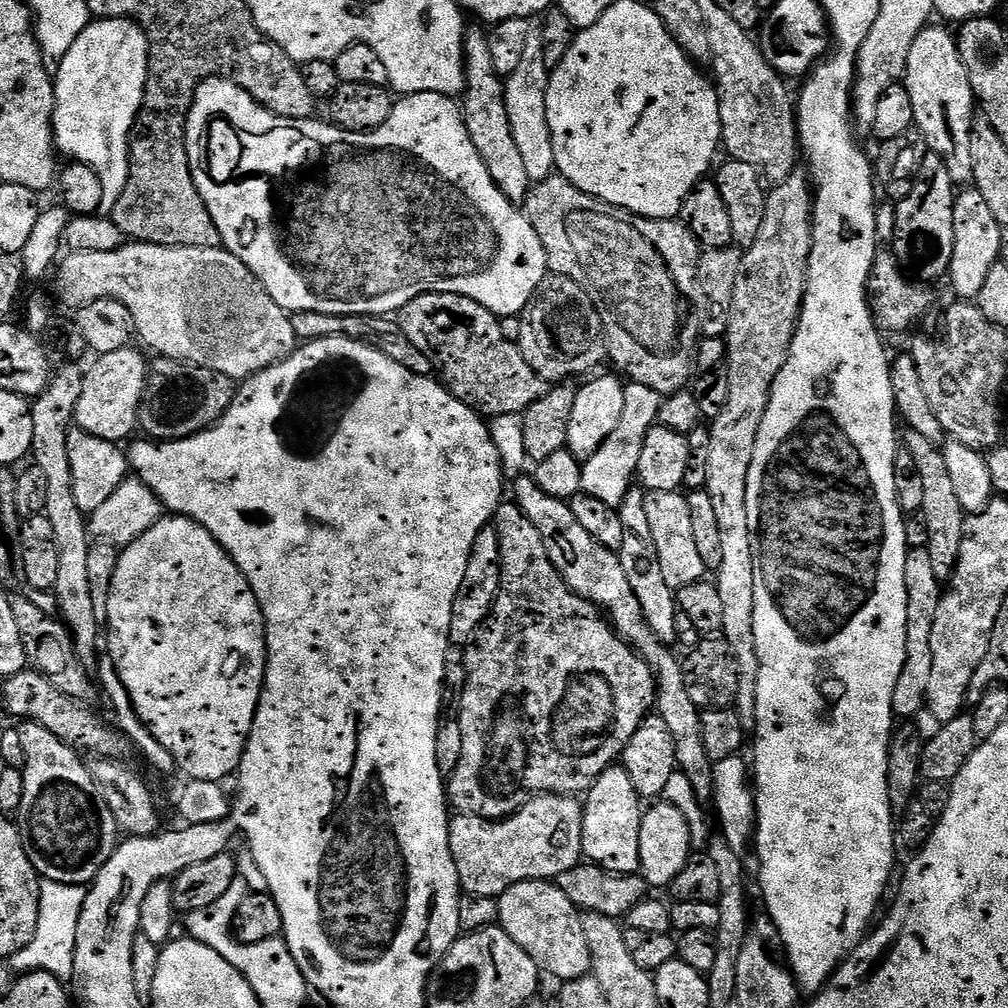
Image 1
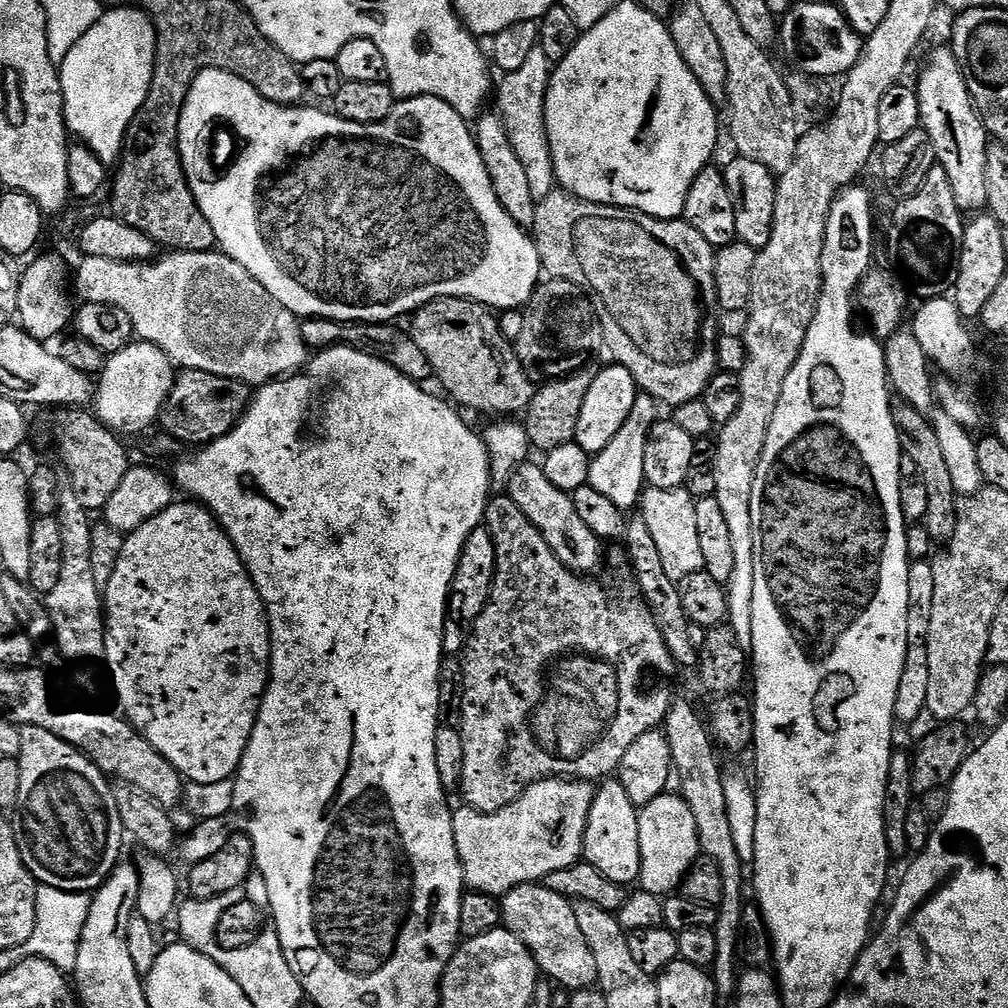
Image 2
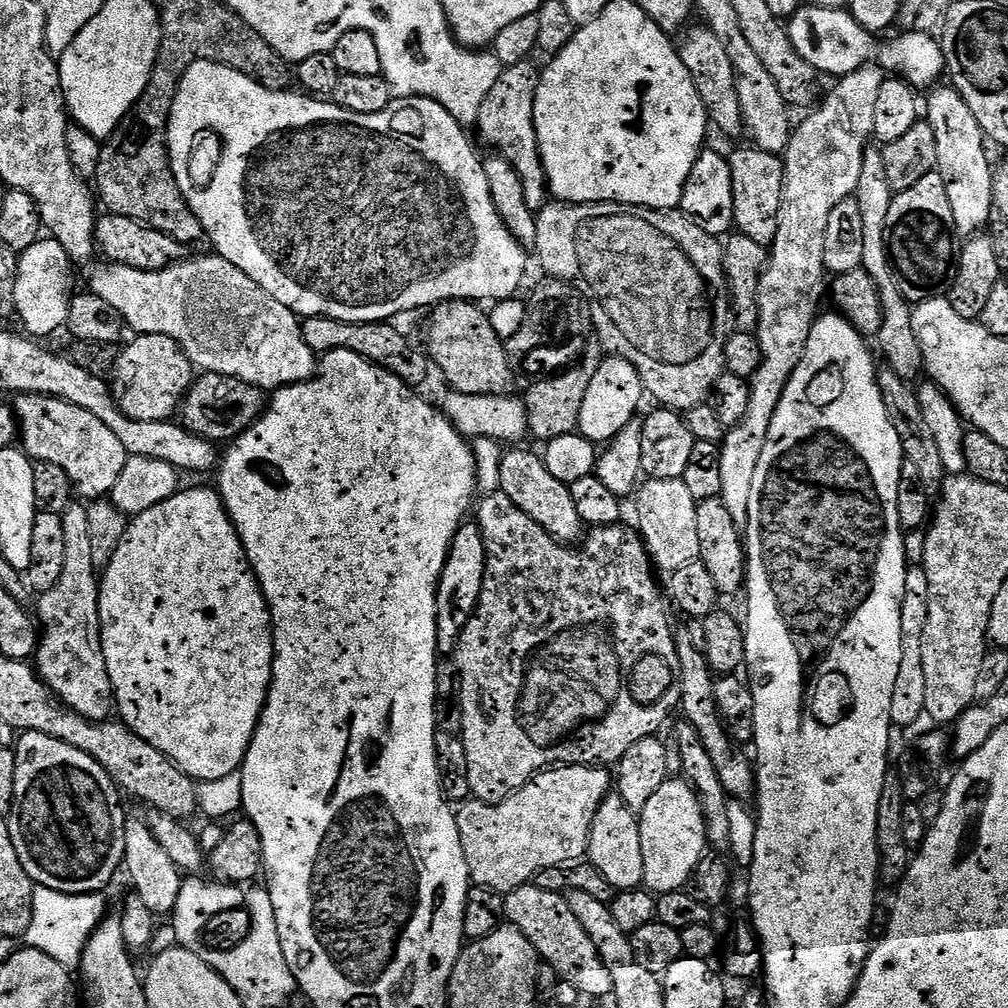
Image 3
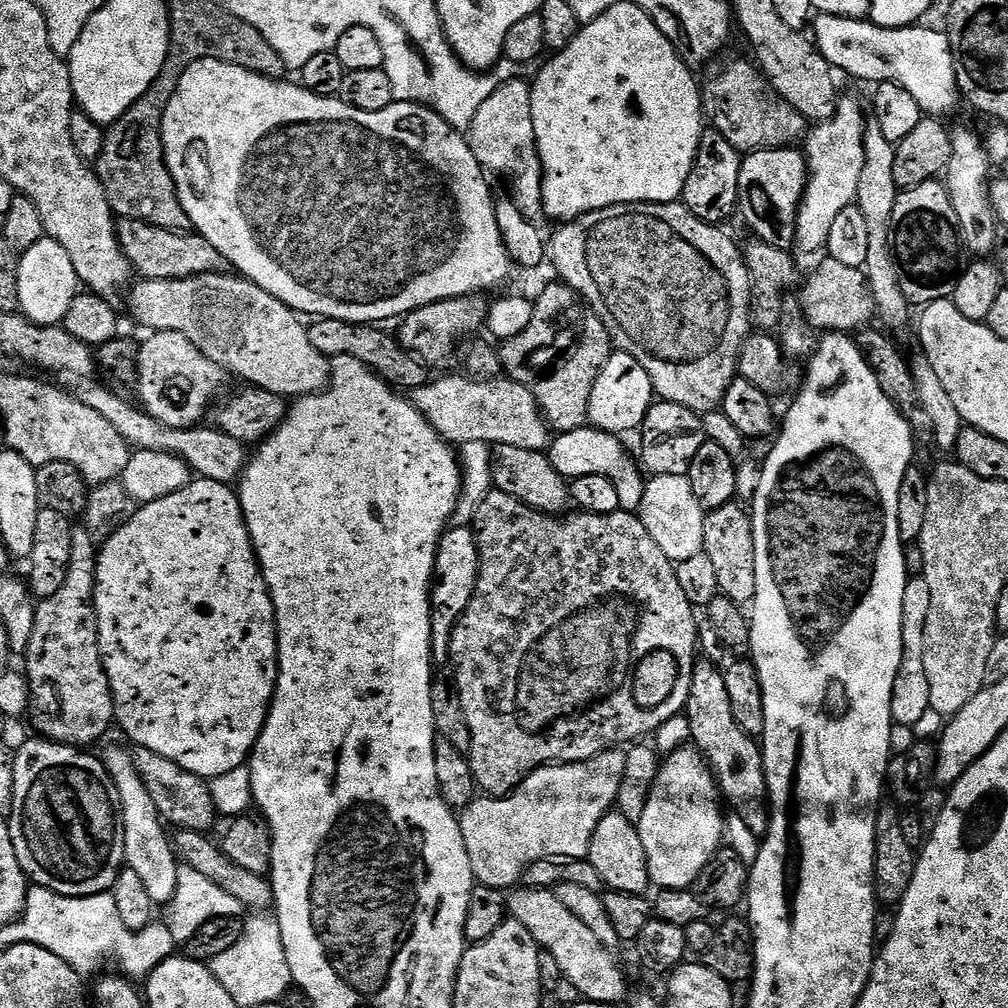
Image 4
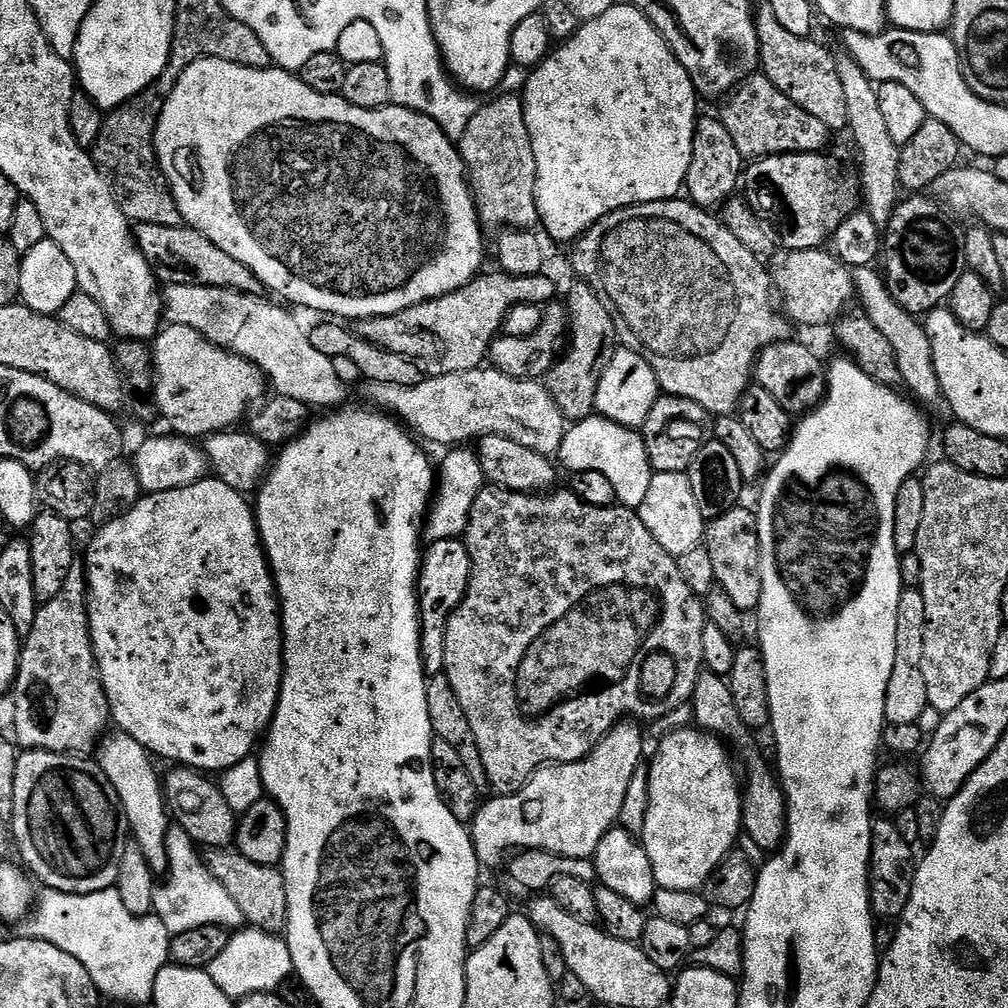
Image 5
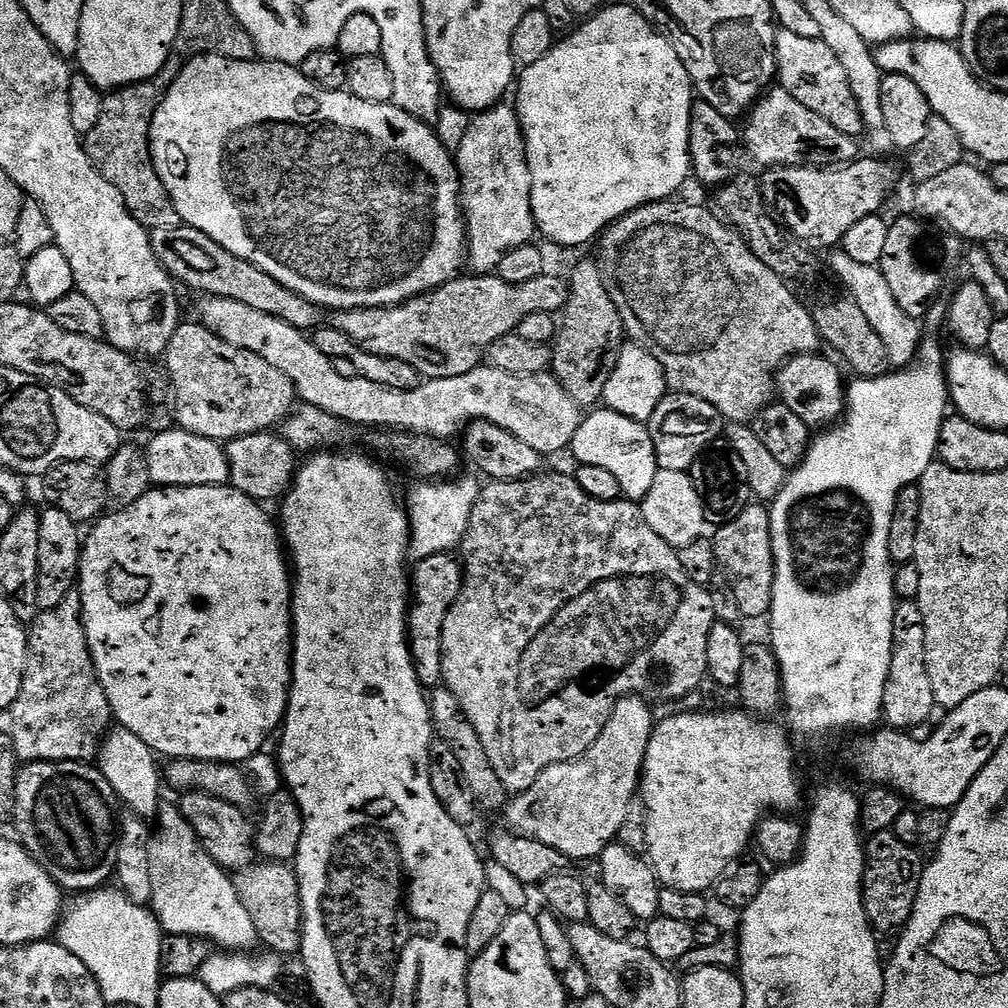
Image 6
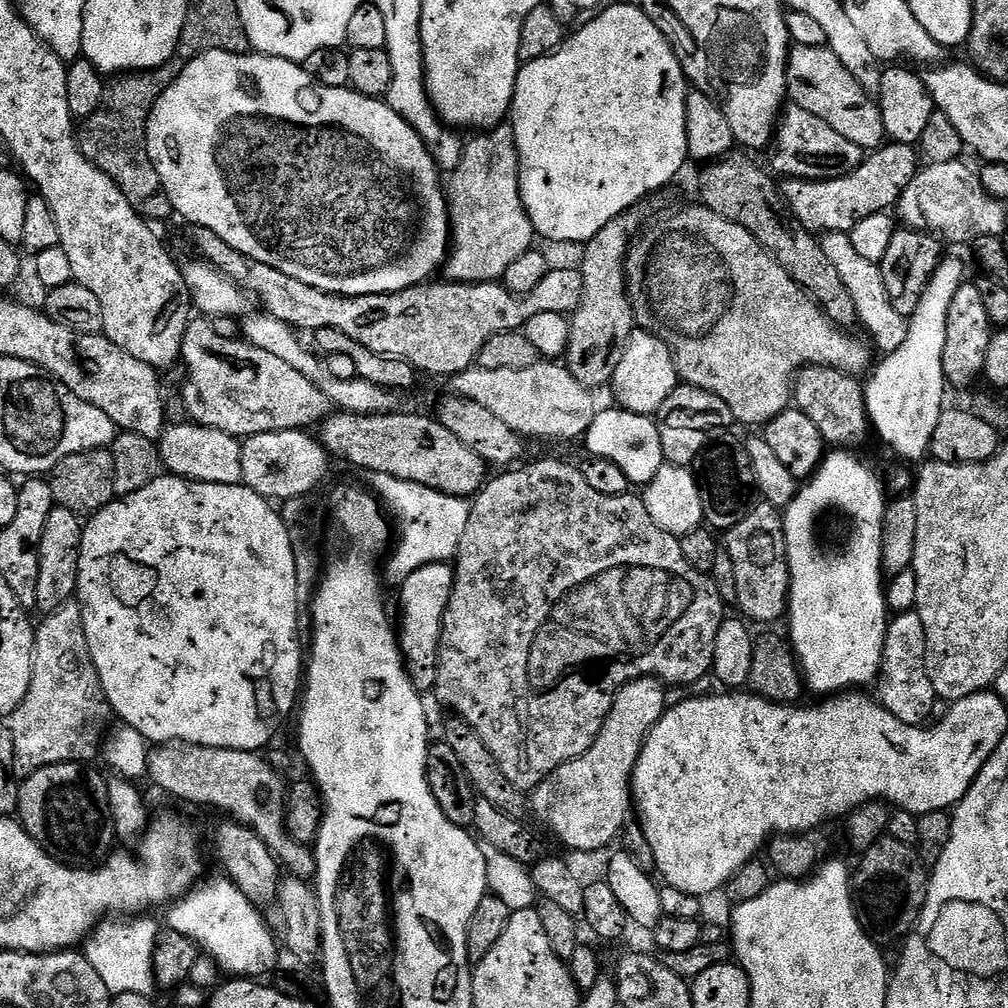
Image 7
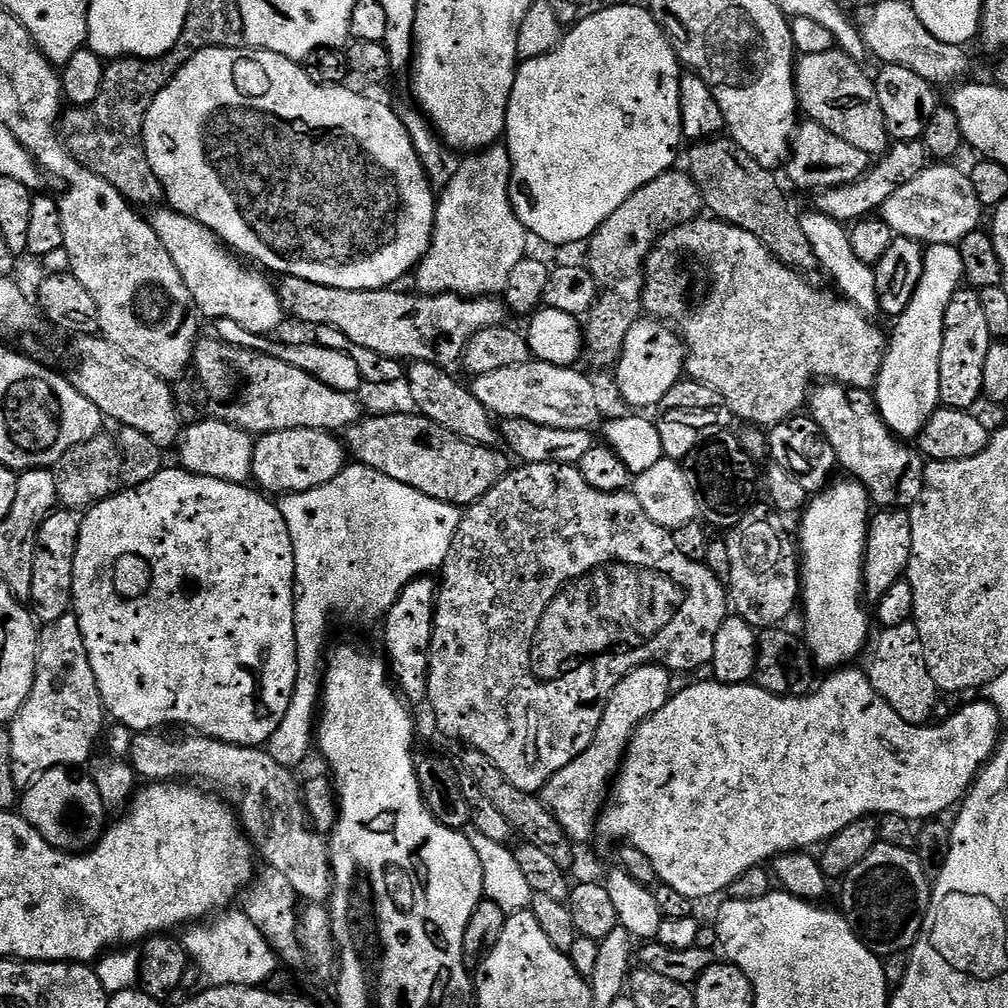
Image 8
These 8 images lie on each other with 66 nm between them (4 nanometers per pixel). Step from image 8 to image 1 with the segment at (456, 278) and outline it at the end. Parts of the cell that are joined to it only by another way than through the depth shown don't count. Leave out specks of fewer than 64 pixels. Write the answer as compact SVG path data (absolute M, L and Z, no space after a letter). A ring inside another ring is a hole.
M533 34L526 42L526 51L522 53L522 62L514 74L504 80L506 114L510 114L510 130L514 130L514 142L522 153L522 159L530 178L539 182L550 178L556 172L554 142L550 138L550 122L546 122L546 90L550 67L543 57L543 38Z

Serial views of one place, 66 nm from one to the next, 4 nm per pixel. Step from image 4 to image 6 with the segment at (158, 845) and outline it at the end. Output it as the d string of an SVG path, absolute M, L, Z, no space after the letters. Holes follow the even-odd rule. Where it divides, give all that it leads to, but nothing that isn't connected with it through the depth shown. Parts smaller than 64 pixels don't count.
M115 725L105 733L97 752L96 765L101 774L111 784L117 799L129 807L128 810L141 819L155 819L157 808L161 802L160 784L162 788L162 774L158 772L157 757L133 731Z

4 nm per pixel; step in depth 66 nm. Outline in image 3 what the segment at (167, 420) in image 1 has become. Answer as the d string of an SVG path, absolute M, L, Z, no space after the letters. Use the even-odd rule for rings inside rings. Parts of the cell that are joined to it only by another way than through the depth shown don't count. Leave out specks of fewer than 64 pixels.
M205 372L193 379L192 387L188 389L184 402L178 409L178 420L186 430L202 438L213 442L231 442L246 429L256 425L257 420L263 416L265 407L265 389L217 372Z

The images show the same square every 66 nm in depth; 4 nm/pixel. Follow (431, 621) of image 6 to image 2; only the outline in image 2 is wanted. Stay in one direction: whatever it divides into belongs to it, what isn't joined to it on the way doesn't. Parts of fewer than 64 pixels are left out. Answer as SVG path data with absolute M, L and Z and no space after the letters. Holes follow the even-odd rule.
M487 526L475 528L470 534L470 538L466 538L466 546L458 558L454 582L448 595L448 609L442 634L445 656L460 656L468 647L468 635L472 633L474 622L478 622L482 610L488 605L495 573L496 547L494 546L494 538Z

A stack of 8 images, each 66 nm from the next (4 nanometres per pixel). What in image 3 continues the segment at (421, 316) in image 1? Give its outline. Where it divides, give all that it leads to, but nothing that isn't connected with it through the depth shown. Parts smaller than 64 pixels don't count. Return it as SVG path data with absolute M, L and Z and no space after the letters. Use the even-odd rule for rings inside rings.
M445 300L437 304L427 313L428 316L428 348L427 355L431 363L440 367L447 386L453 392L462 394L482 394L483 396L506 396L513 391L512 387L518 379L517 373L510 366L508 355L504 349L505 341L500 340L494 332L489 320L489 313L482 310L481 305L467 300Z

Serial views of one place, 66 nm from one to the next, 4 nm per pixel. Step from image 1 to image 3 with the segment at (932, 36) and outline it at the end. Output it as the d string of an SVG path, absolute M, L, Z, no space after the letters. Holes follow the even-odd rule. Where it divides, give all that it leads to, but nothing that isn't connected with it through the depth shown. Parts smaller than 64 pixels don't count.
M939 88L931 93L929 100L927 97L926 123L934 130L938 142L938 171L946 186L946 198L950 198L950 210L954 210L954 226L961 237L975 238L994 220L994 164L988 161L989 145L970 106L966 106L955 88Z

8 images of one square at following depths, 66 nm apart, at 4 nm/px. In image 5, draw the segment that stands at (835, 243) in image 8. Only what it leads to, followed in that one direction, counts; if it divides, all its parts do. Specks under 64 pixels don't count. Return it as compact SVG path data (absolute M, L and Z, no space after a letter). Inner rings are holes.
M875 267L853 268L852 277L859 307L864 315L870 318L870 322L878 326L879 332L890 341L894 356L898 358L898 370L903 387L908 387L913 392L911 395L921 405L936 403L939 405L942 400L940 379L934 370L934 354L930 350L930 338L926 334L923 323L906 310L902 310L902 306L898 306L898 302L890 294L888 281Z

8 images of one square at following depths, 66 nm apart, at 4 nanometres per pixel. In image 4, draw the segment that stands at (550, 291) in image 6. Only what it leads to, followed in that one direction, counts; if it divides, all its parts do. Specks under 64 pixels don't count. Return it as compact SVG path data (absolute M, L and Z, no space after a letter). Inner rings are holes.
M480 294L459 296L449 300L439 300L433 304L427 304L425 308L408 313L399 321L400 345L407 352L411 352L416 359L423 360L425 365L446 363L456 348L456 340L462 339L463 336L472 336L479 328L481 330L485 327L490 304L484 299L485 297Z

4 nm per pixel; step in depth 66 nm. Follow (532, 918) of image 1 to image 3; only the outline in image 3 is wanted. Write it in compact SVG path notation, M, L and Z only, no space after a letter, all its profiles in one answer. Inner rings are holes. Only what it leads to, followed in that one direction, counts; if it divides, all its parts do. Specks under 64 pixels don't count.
M529 882L515 888L514 891L507 893L504 898L504 915L507 923L511 927L518 929L519 932L534 946L537 957L543 963L554 966L554 970L560 976L561 981L569 983L570 986L577 989L581 997L586 996L605 996L607 997L612 991L612 979L586 930L582 930L582 925L578 923L578 918L570 914L570 906L567 899L561 893L542 890L534 882Z

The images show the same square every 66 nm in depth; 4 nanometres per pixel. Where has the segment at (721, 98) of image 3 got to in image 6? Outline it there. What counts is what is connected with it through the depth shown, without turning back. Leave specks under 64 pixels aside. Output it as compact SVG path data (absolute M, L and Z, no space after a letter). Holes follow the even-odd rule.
M772 86L765 91L764 95L752 105L742 124L742 148L752 155L756 164L761 164L761 169L770 168L826 168L849 164L851 160L861 155L857 137L842 134L835 126L830 126L826 118L814 114L814 110L806 110L798 98L794 98L785 88Z

